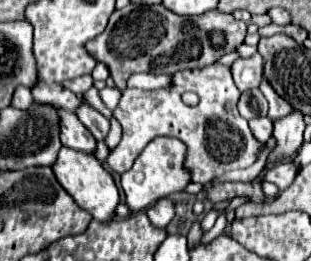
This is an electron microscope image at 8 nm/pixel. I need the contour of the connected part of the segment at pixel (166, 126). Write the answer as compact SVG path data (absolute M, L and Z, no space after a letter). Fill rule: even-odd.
M220 64L174 74L174 86L170 90L126 88L114 110L114 116L122 126L122 140L110 152L106 160L108 166L118 174L126 172L142 152L142 146L156 136L174 136L188 146L186 166L190 166L192 182L206 184L228 170L252 166L264 144L254 138L248 122L238 114L238 108L234 106L238 102L238 94L240 90L232 80L230 68ZM182 92L196 92L200 102L196 106L186 106L180 98Z

